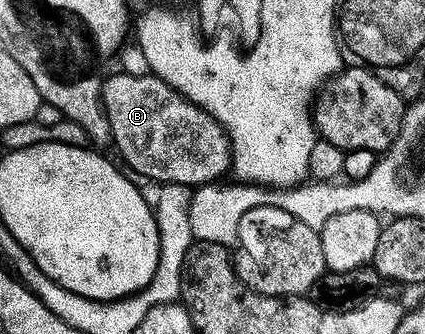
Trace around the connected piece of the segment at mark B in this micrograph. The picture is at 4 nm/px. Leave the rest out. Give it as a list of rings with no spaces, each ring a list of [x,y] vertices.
[[[122,70],[101,80],[101,97],[111,122],[115,148],[141,176],[162,184],[212,185],[233,163],[233,146],[225,127],[207,110],[192,104],[152,74],[135,77]]]

